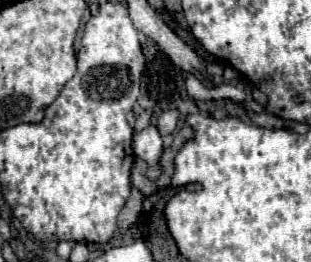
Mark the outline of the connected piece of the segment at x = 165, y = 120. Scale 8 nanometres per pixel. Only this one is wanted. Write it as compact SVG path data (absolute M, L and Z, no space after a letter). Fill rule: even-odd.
M176 109L163 112L157 120L157 128L162 136L174 132L177 127L180 113Z

